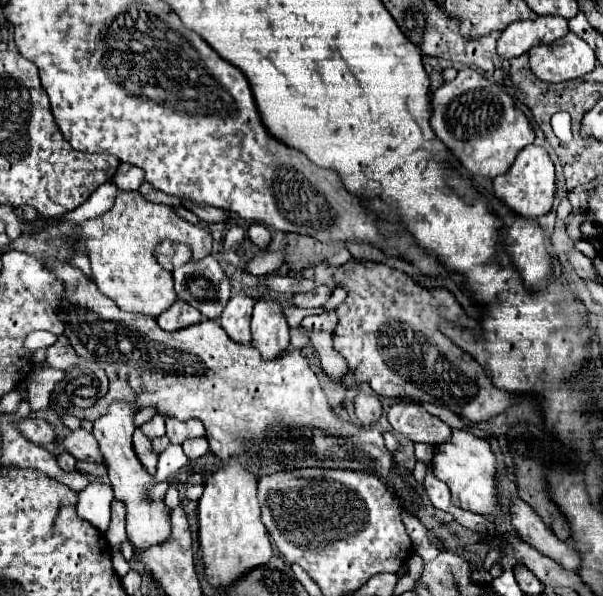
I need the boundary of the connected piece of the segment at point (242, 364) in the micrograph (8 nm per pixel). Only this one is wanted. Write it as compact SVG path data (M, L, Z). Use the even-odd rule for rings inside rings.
M47 260L45 266L49 268L51 274L55 274L65 282L65 308L59 312L59 318L65 322L65 336L69 338L77 356L89 362L101 362L101 368L109 378L109 392L103 398L99 398L97 404L93 404L91 408L73 406L65 390L59 390L53 396L49 410L65 408L79 420L93 422L105 414L111 402L121 400L135 404L133 408L137 412L141 408L155 408L157 414L171 416L177 420L197 418L205 426L207 432L205 438L209 440L211 452L219 456L223 462L227 462L229 458L237 458L257 478L283 470L313 466L313 468L371 472L383 482L385 480L393 480L395 484L401 482L401 476L395 476L391 472L393 456L385 448L381 432L339 420L335 416L335 410L327 404L325 392L321 390L315 372L309 368L305 356L299 350L293 352L287 350L273 362L265 362L253 346L243 346L233 342L217 320L203 320L195 326L177 332L165 332L157 326L157 320L151 316L123 312L111 298L105 298L105 294L97 290L95 282L91 282L79 268L71 264L61 264L57 260ZM325 434L339 438L339 454L323 454L323 460L317 460L315 438Z

